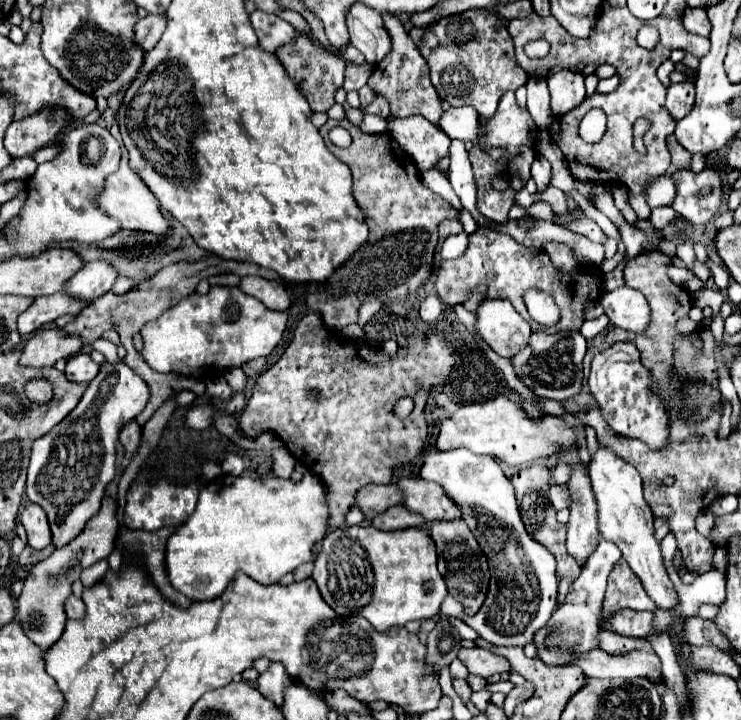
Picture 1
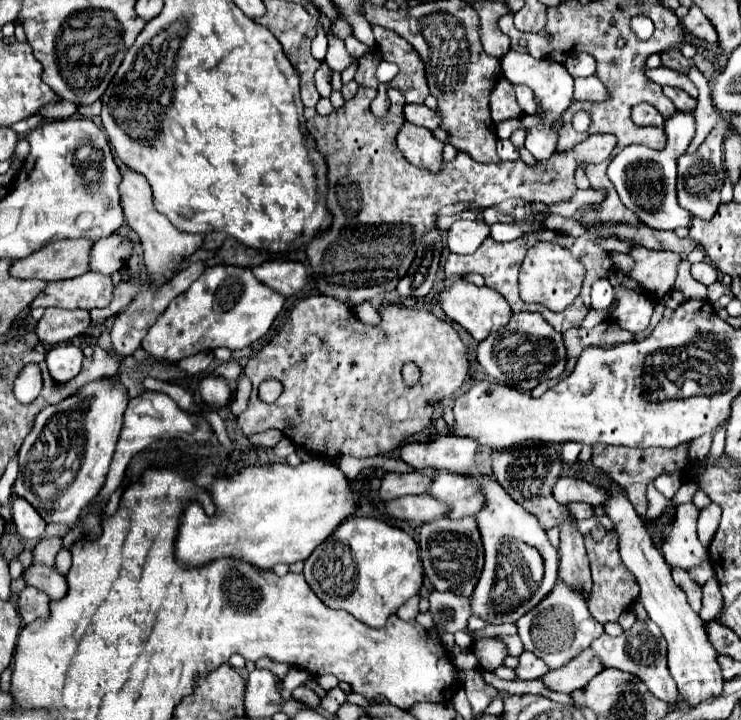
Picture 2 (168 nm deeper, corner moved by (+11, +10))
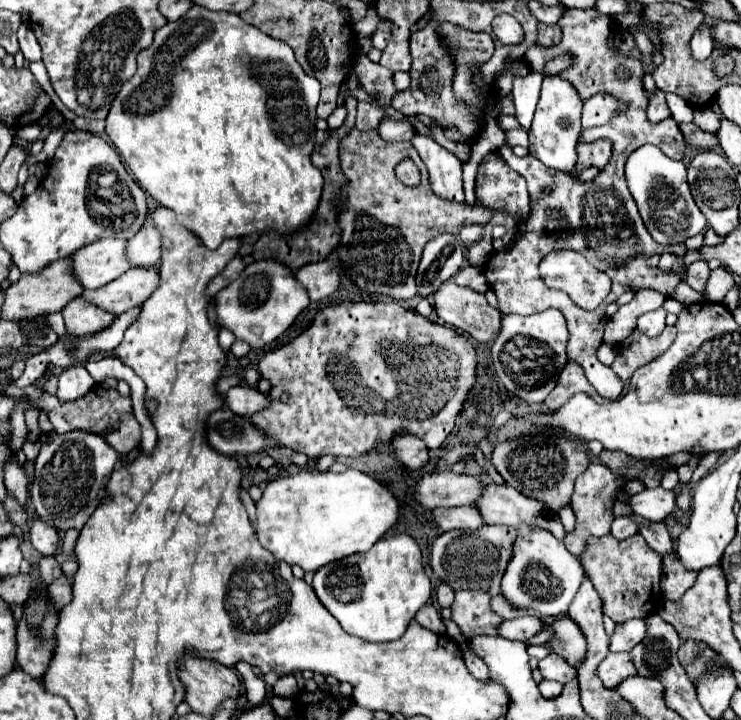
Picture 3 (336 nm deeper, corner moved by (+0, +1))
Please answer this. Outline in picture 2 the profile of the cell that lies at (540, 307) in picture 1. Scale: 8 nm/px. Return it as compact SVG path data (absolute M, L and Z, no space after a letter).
M539 242L527 252L523 260L519 272L519 296L527 304L543 304L553 312L561 312L572 304L575 296L579 294L583 272L585 272L583 266L577 262L577 258L571 256L571 252L567 252L557 244Z

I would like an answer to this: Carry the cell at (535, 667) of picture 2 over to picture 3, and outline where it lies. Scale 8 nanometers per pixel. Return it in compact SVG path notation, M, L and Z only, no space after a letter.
M558 653L556 655L548 655L546 659L542 659L538 663L544 679L554 679L554 681L560 681L560 683L568 683L568 681L574 681L576 679L576 669L572 665L568 665L568 661L564 661L564 657L560 657Z

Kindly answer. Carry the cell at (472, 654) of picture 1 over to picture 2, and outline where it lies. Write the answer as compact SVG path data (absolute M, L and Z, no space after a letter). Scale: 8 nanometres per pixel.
M495 636L495 638L507 646L509 656L519 656L523 652L523 644L521 644L519 636Z

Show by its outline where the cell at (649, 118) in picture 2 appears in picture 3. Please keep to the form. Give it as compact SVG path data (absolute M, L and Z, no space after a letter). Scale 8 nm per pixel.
M656 91L654 95L650 95L650 103L648 103L648 119L652 123L660 123L664 119L670 117L670 109L666 105L666 97L664 91Z

